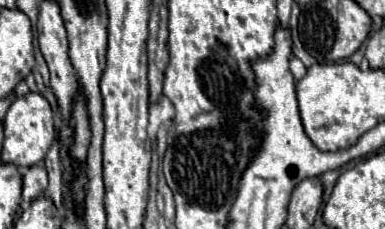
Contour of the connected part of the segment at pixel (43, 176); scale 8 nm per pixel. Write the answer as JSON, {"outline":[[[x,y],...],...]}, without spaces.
{"outline":[[[31,166],[23,174],[23,202],[29,204],[47,188],[47,172],[43,166]]]}

